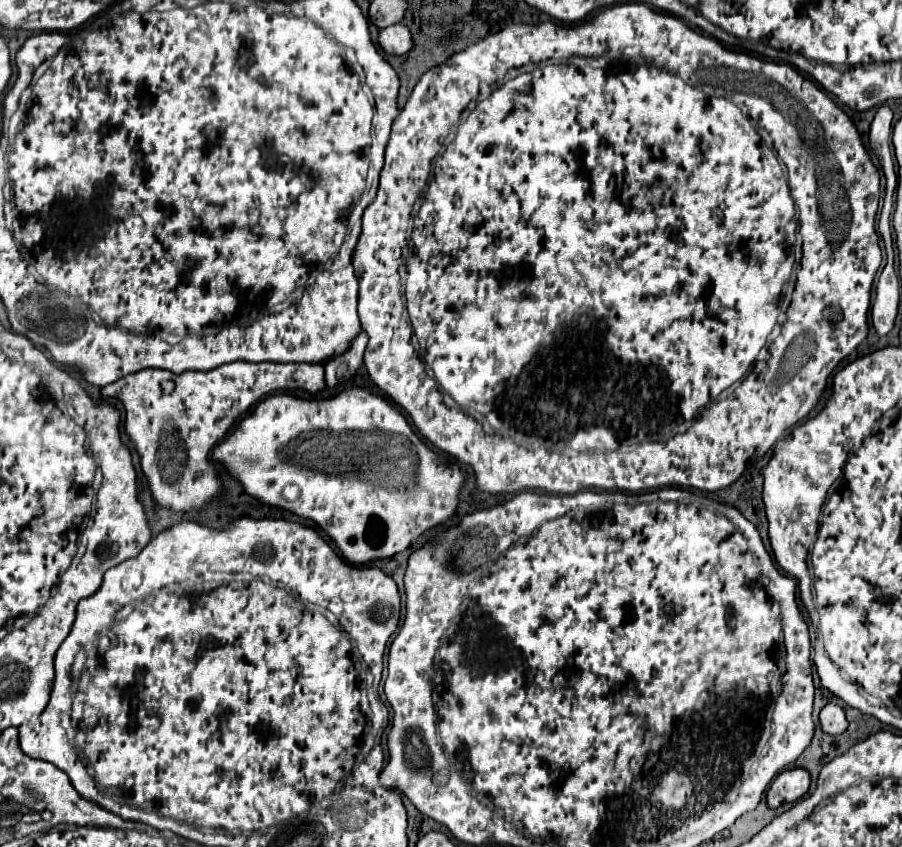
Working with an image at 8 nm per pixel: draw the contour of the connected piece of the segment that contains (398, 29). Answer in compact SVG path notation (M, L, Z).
M393 24L379 32L379 46L387 54L405 54L411 50L411 32L403 24Z

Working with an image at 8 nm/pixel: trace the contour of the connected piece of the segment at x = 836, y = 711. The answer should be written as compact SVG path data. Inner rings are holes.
M829 702L819 714L819 724L821 724L821 730L825 734L841 734L841 732L845 732L847 730L847 720L845 720L843 708Z

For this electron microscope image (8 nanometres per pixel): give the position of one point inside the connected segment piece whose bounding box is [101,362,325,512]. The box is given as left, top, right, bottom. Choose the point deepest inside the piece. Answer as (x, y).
(174, 421)

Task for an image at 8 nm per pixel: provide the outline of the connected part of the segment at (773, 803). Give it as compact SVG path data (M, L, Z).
M805 768L783 770L771 784L767 792L769 808L779 808L785 802L797 802L809 792L811 774Z

